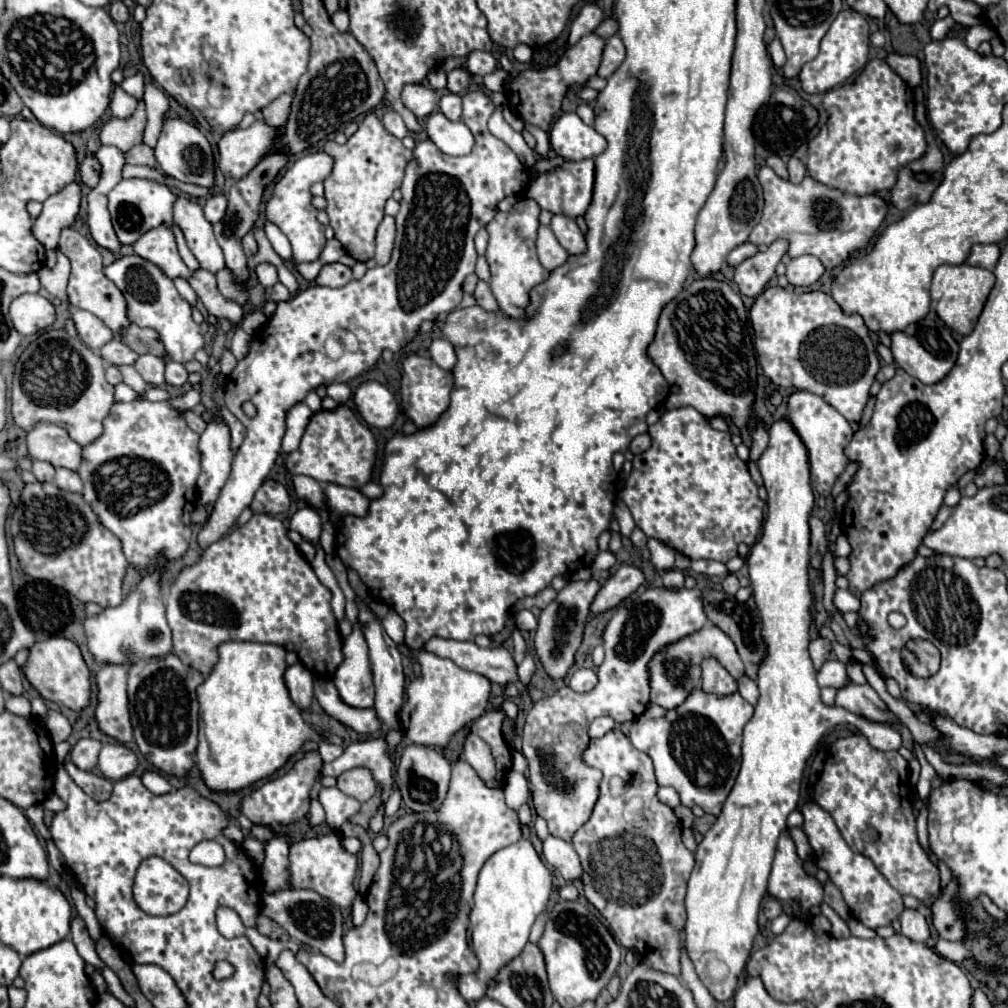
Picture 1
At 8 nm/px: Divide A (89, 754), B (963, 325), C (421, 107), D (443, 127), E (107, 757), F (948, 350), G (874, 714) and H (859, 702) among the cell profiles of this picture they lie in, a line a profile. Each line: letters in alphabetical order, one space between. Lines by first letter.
A
B
C
D
E
F
G H

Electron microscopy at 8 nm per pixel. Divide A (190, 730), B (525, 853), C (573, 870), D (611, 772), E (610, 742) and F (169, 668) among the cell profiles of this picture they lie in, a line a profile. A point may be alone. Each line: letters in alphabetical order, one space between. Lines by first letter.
A F
B
C
D E

